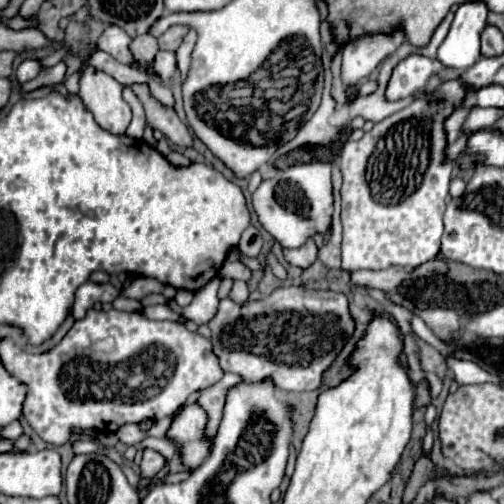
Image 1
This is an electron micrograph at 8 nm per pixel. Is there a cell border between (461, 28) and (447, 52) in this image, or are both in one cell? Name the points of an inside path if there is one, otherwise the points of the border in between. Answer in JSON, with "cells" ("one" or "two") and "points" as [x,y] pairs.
{"cells":"one","points":[[459,41]]}

